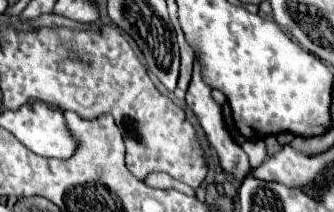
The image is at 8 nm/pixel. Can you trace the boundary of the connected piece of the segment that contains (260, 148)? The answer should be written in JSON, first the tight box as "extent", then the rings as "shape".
{"extent":[242,138,268,168],"shape":[[[260,138],[244,142],[242,148],[244,148],[244,152],[248,154],[248,158],[250,158],[250,166],[252,166],[252,168],[260,166],[260,164],[264,162],[264,158],[268,156],[268,154],[266,154],[266,144],[264,144],[264,140],[260,140]]]}

